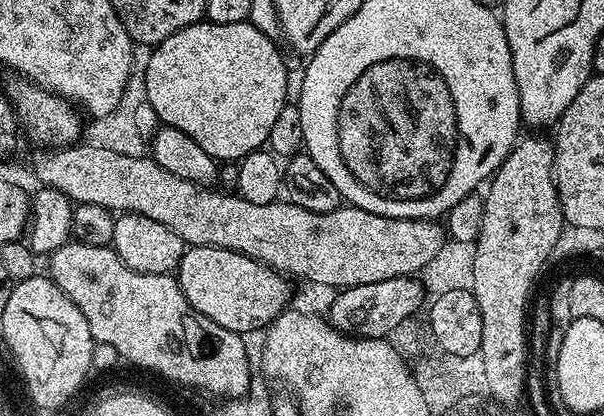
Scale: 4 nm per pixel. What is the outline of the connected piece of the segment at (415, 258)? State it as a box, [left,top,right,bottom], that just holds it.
[33,143,447,291]

